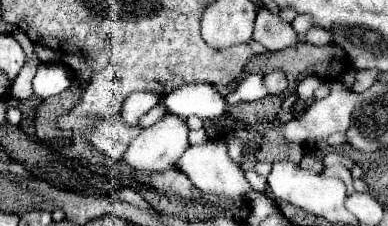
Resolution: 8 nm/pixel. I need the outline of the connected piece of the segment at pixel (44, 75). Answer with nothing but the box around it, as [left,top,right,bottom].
[34,63,70,97]

